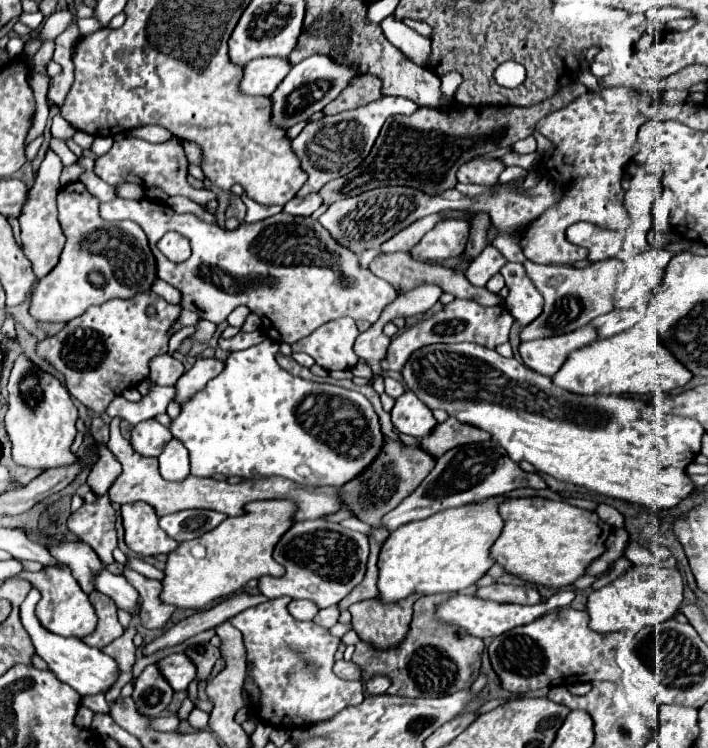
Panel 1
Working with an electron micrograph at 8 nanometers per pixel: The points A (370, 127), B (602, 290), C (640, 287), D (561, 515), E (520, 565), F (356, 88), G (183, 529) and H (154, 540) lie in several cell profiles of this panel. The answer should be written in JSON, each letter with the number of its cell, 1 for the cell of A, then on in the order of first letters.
{"A":1,"B":2,"C":3,"D":4,"E":4,"F":5,"G":6,"H":7}

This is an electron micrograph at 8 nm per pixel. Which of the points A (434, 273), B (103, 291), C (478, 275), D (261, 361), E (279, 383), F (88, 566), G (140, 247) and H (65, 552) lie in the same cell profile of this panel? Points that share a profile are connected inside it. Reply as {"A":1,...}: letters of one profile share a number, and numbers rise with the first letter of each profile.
{"A":1,"B":2,"C":3,"D":4,"E":4,"F":5,"G":2,"H":5}

